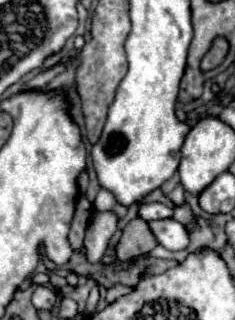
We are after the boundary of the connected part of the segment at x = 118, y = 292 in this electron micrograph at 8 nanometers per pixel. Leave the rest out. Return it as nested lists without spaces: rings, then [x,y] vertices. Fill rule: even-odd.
[[[119,283],[114,284],[110,289],[108,289],[105,300],[107,303],[112,303],[120,296],[128,294],[128,292],[131,292],[132,288],[134,286],[123,286]]]

